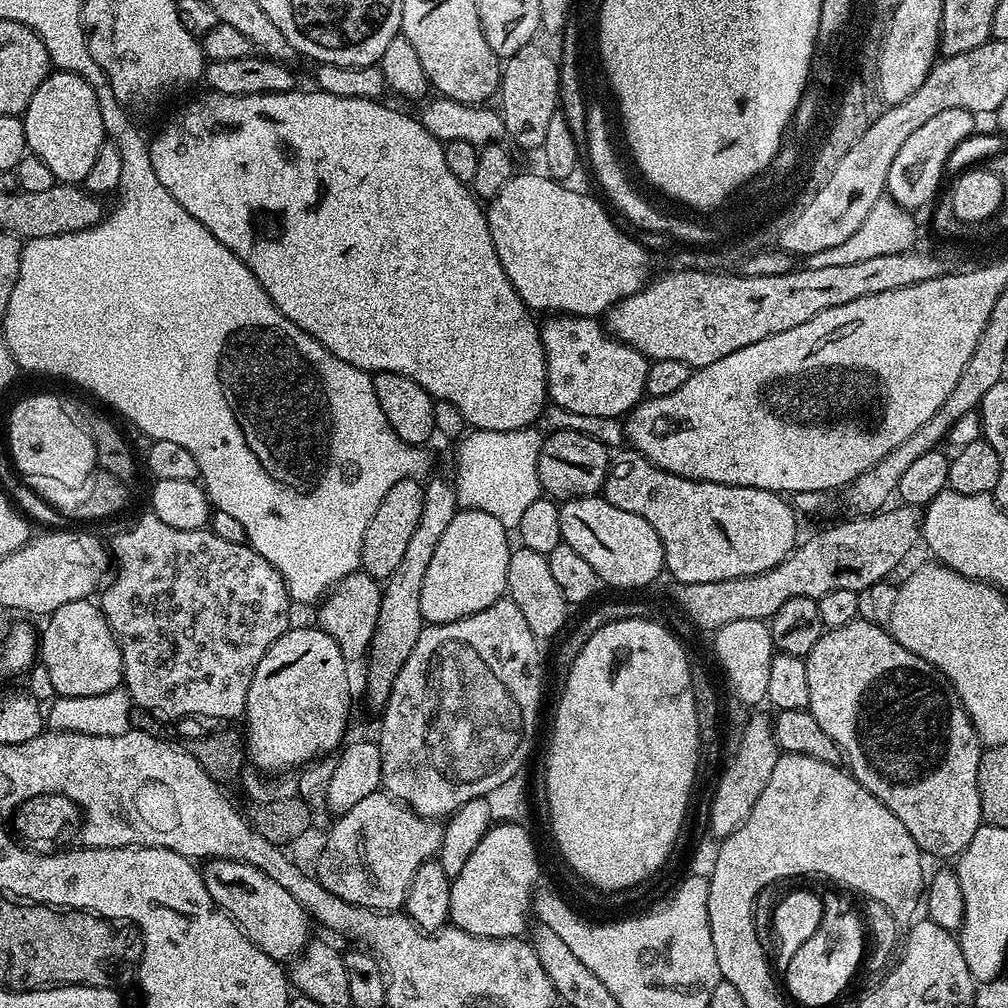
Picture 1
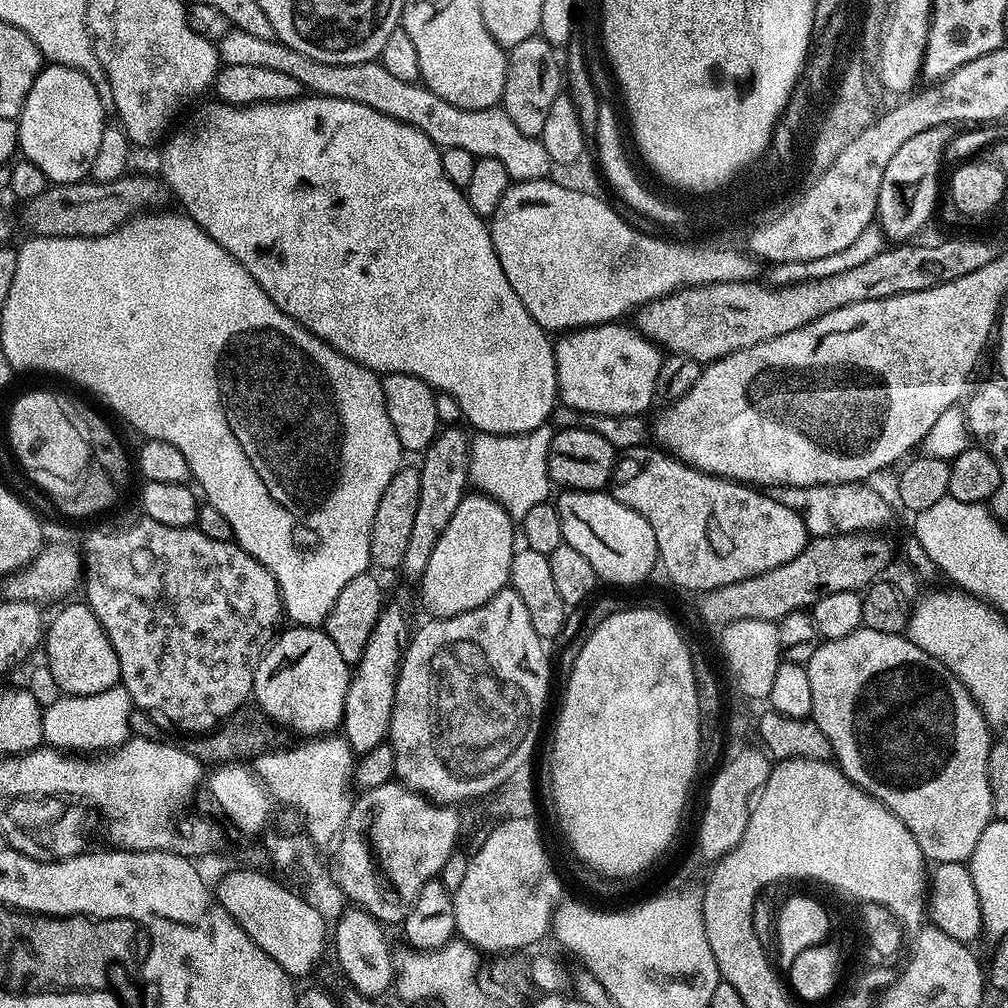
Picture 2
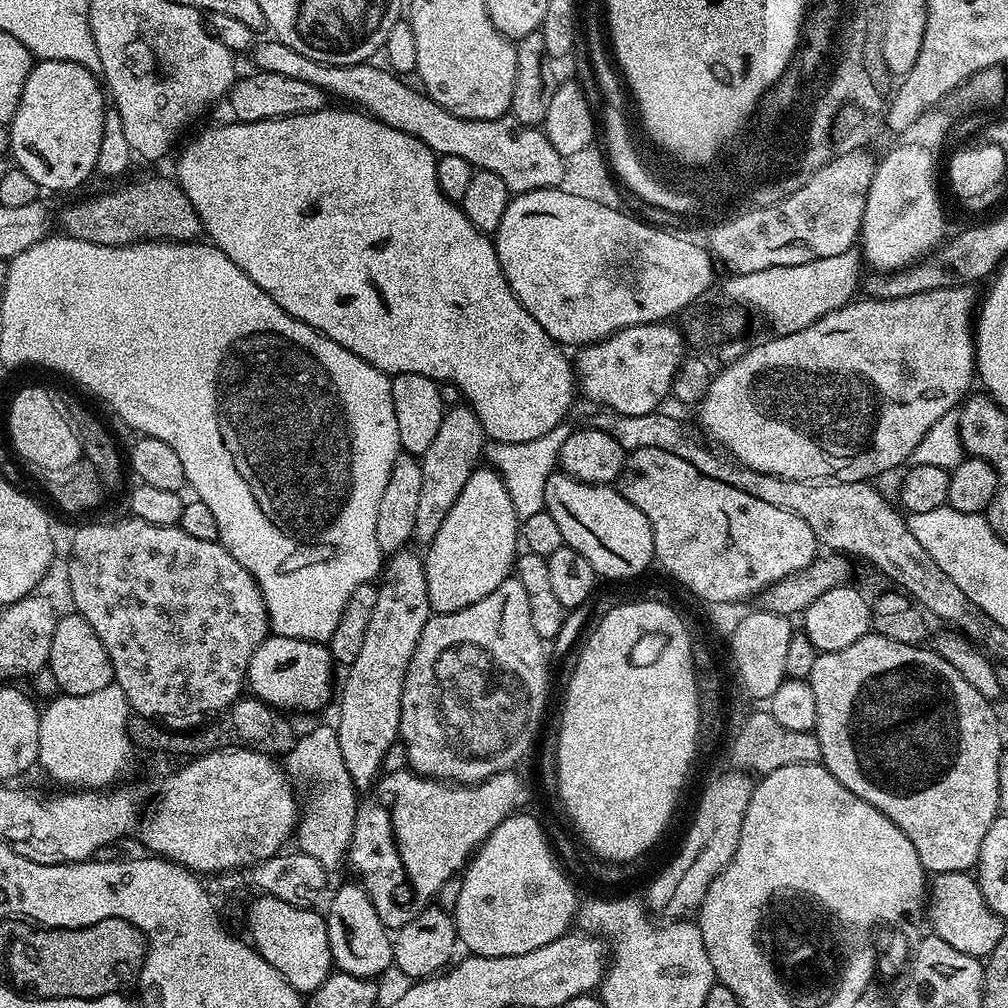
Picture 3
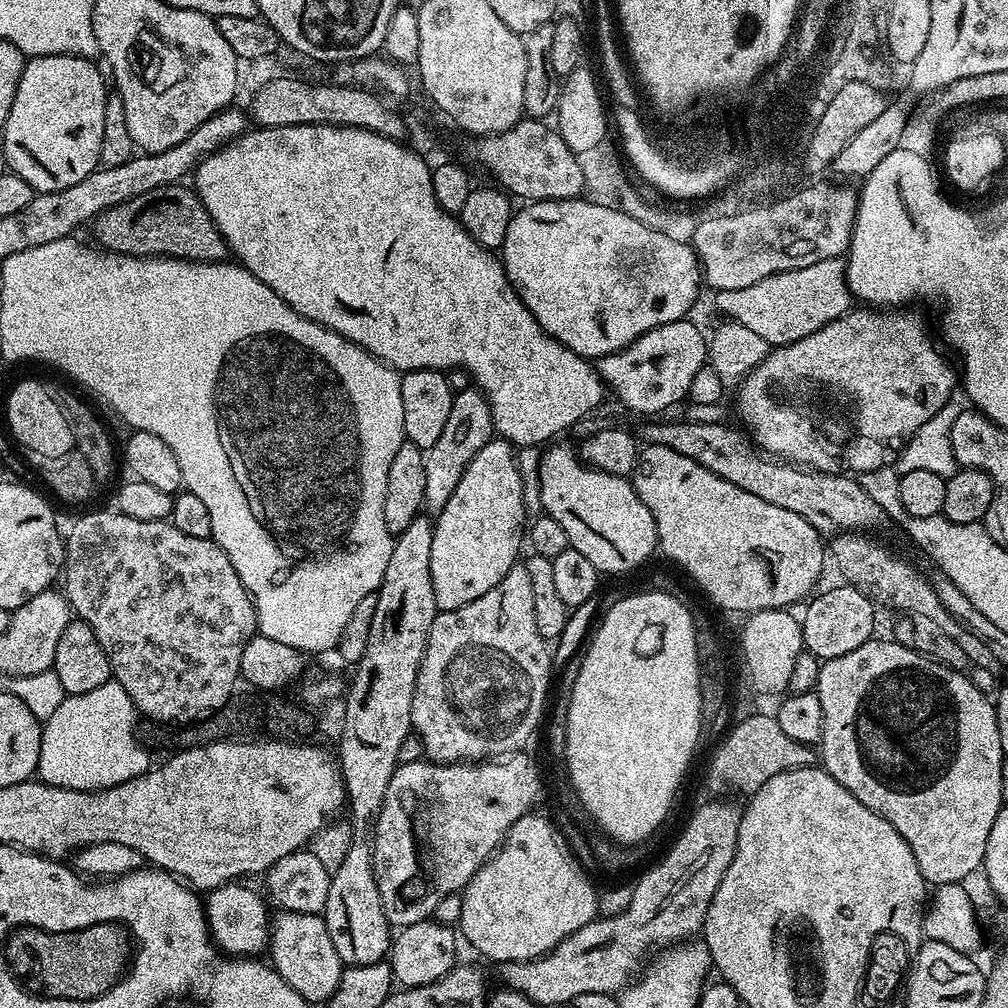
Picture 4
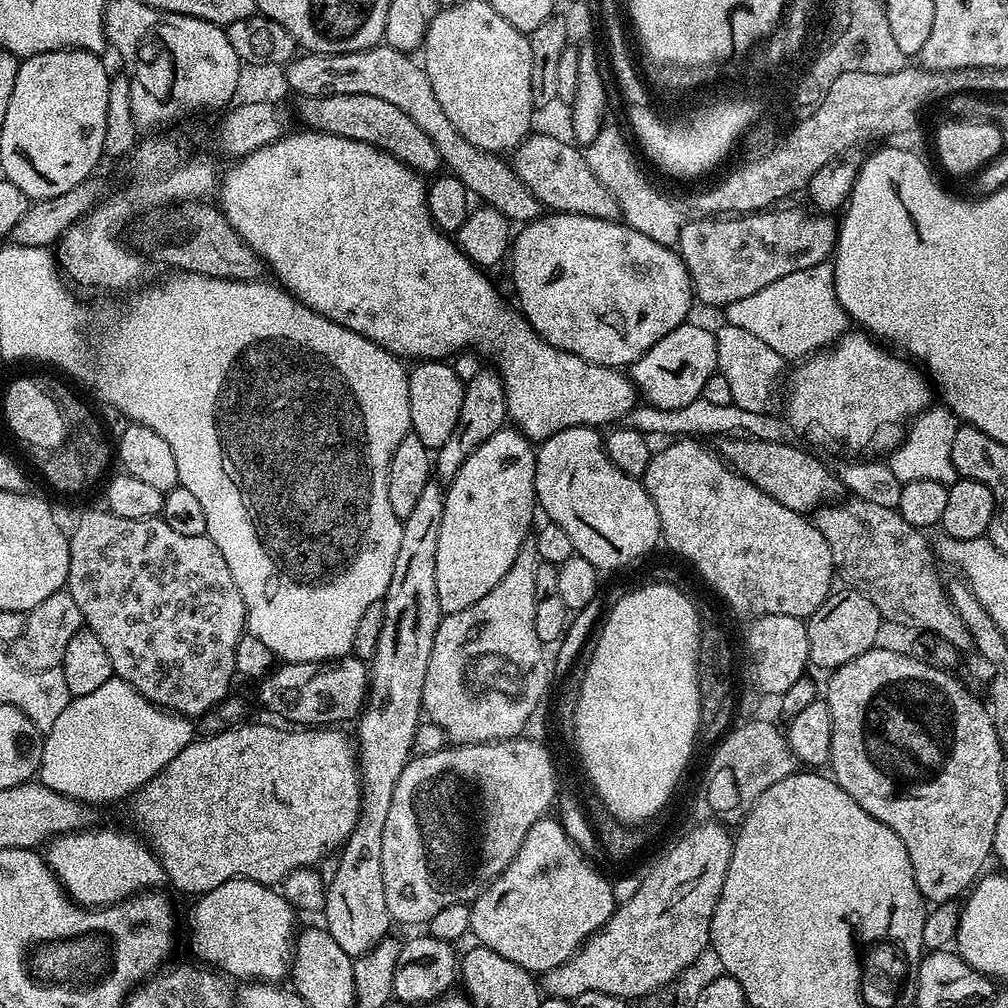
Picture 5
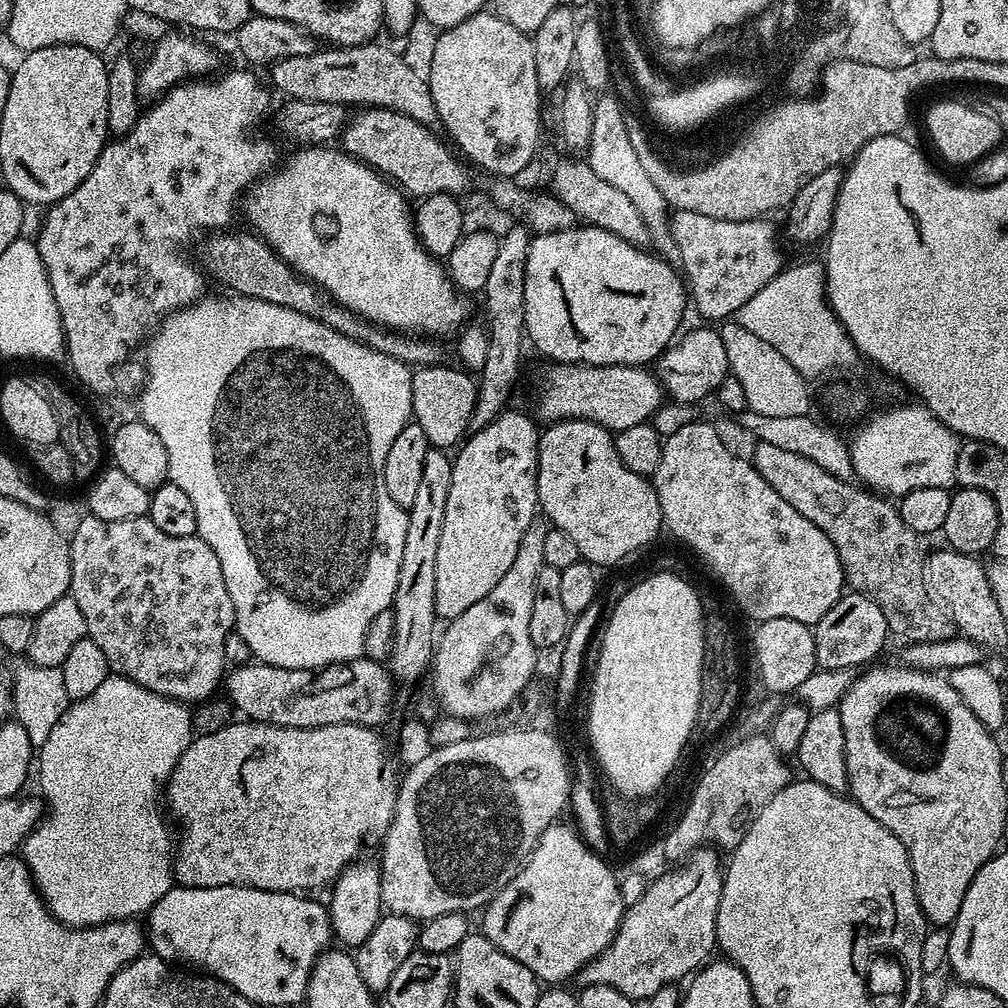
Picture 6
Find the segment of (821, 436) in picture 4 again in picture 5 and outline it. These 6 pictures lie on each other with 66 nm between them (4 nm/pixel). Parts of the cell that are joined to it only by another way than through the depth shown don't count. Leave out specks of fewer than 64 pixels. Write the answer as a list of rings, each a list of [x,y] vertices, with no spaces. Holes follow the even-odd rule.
[[[849,330],[835,344],[799,361],[793,367],[792,393],[788,396],[786,416],[791,427],[808,428],[809,438],[820,444],[844,440],[852,452],[864,452],[875,444],[880,452],[895,449],[906,435],[905,425],[933,403],[934,388],[911,359],[891,356],[887,350],[869,333]]]

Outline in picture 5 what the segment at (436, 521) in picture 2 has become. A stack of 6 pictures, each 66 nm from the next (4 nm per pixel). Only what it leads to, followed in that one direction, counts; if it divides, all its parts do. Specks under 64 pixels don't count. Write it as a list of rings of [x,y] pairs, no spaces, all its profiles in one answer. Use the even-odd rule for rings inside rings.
[[[499,371],[480,372],[472,381],[469,379],[464,385],[462,414],[458,414],[458,422],[454,422],[454,431],[450,433],[450,438],[446,438],[441,448],[435,449],[435,475],[437,477],[440,475],[439,479],[444,482],[453,480],[462,462],[466,462],[466,458],[470,458],[472,451],[482,442],[486,442],[486,438],[494,435],[499,428],[505,427],[508,419],[508,403]]]

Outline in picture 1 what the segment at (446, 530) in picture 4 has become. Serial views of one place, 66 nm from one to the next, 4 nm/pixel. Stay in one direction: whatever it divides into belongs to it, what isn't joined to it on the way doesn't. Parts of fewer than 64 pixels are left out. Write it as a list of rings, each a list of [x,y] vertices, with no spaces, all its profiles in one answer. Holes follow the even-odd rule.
[[[466,508],[457,511],[450,526],[442,534],[434,559],[426,566],[426,579],[422,582],[420,609],[428,624],[445,624],[478,614],[505,595],[508,583],[506,570],[512,548],[508,544],[509,529],[482,510]]]

